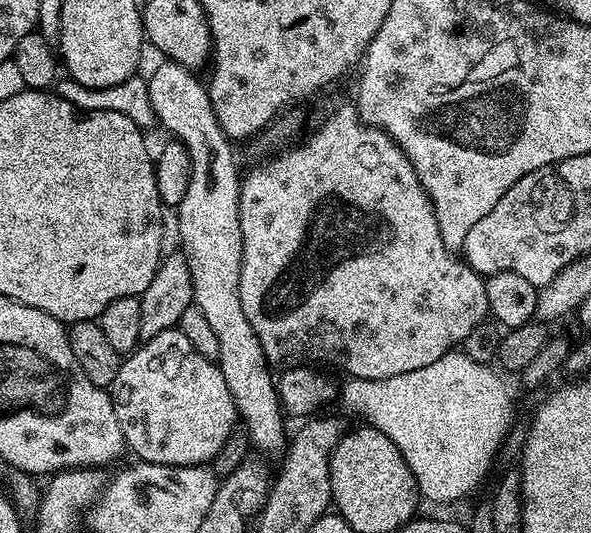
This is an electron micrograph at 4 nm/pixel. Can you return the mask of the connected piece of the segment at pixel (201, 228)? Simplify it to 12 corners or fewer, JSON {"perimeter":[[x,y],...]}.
{"perimeter":[[162,61],[155,120],[185,145],[176,209],[193,306],[251,444],[281,452],[284,410],[244,317],[240,171],[207,84]]}

